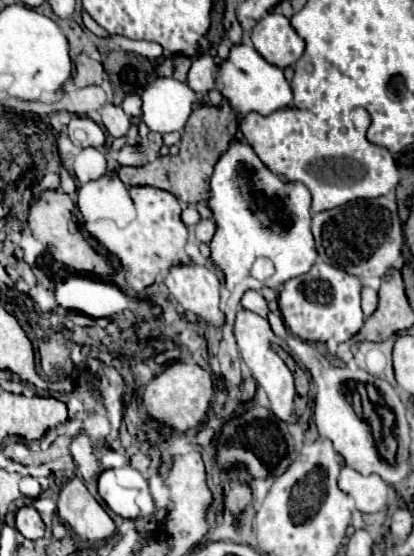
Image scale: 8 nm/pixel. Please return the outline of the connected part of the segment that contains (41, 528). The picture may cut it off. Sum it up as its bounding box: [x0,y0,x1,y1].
[17,507,45,539]

